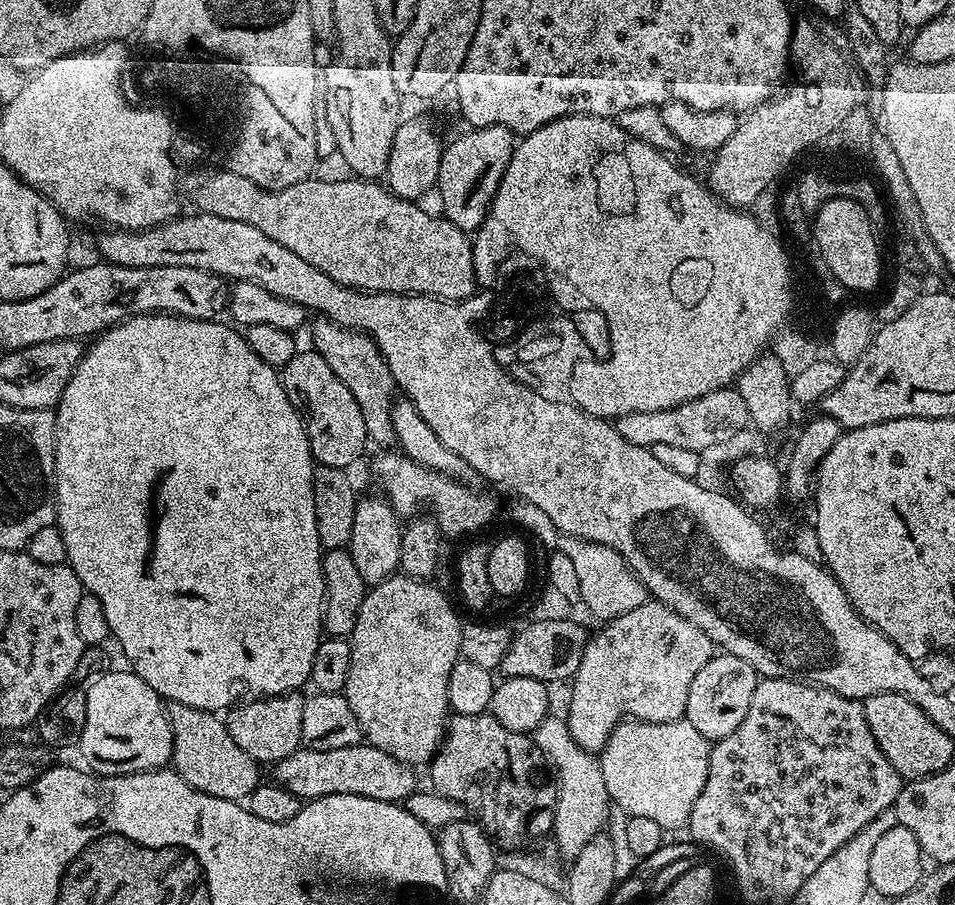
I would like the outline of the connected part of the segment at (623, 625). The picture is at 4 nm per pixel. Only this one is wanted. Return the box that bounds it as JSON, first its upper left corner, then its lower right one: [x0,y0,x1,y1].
[566,598,714,754]

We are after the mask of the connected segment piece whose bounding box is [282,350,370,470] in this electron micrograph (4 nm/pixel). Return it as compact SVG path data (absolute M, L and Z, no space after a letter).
M315 350L307 351L297 351L296 356L286 362L282 369L284 389L290 402L304 418L313 461L316 464L351 469L351 464L370 444L362 410L358 410L358 402L354 402L354 394L346 390L342 378L338 378L338 374L326 366L326 358L319 356Z

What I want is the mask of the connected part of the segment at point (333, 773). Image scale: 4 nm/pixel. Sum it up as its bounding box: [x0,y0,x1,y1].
[274,742,418,804]

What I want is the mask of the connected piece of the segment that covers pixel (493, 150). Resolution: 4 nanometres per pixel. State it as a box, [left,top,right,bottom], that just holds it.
[436,126,514,234]

